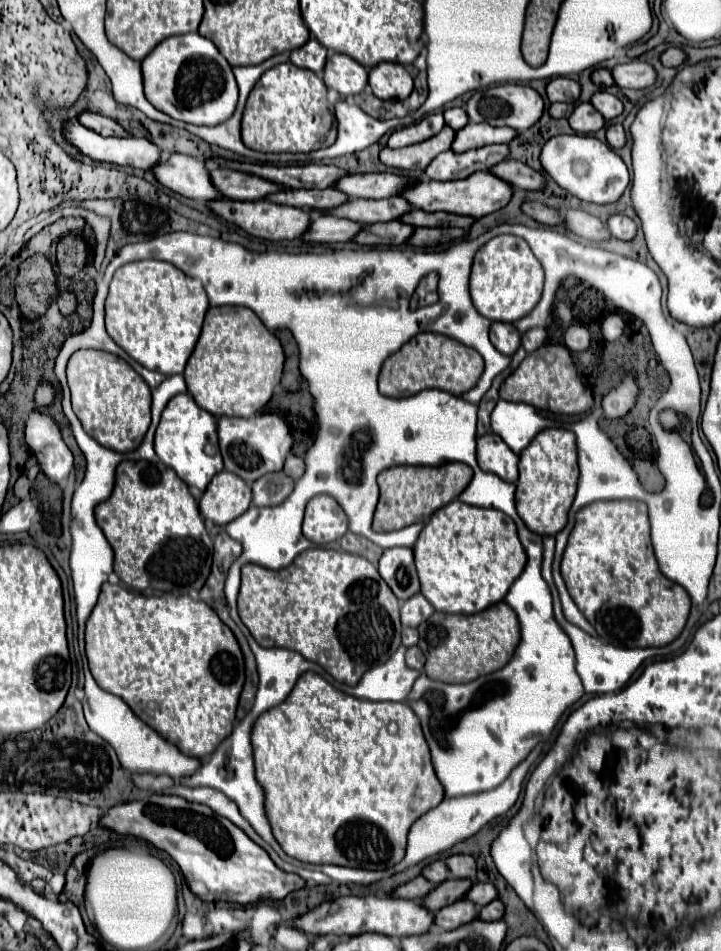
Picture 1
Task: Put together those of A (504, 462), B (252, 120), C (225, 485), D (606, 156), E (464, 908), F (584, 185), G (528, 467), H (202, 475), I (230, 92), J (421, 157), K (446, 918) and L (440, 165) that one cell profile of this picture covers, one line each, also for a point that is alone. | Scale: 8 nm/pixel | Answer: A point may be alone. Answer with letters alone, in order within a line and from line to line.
A
B
C
D F
E K
G
H
I
J
L

